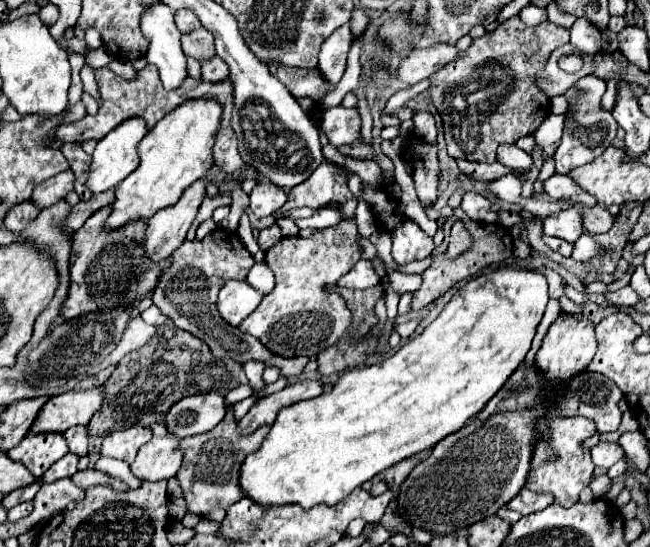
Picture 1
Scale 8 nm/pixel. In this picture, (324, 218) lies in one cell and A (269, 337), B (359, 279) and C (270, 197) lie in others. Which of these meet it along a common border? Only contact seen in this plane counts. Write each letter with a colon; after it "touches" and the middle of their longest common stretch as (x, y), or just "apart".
A: touches (328, 226)
B: apart
C: apart

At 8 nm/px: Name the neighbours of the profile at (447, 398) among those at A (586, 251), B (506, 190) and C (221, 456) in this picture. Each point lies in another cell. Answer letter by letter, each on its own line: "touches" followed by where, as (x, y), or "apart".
A: apart
B: apart
C: touches (244, 460)

